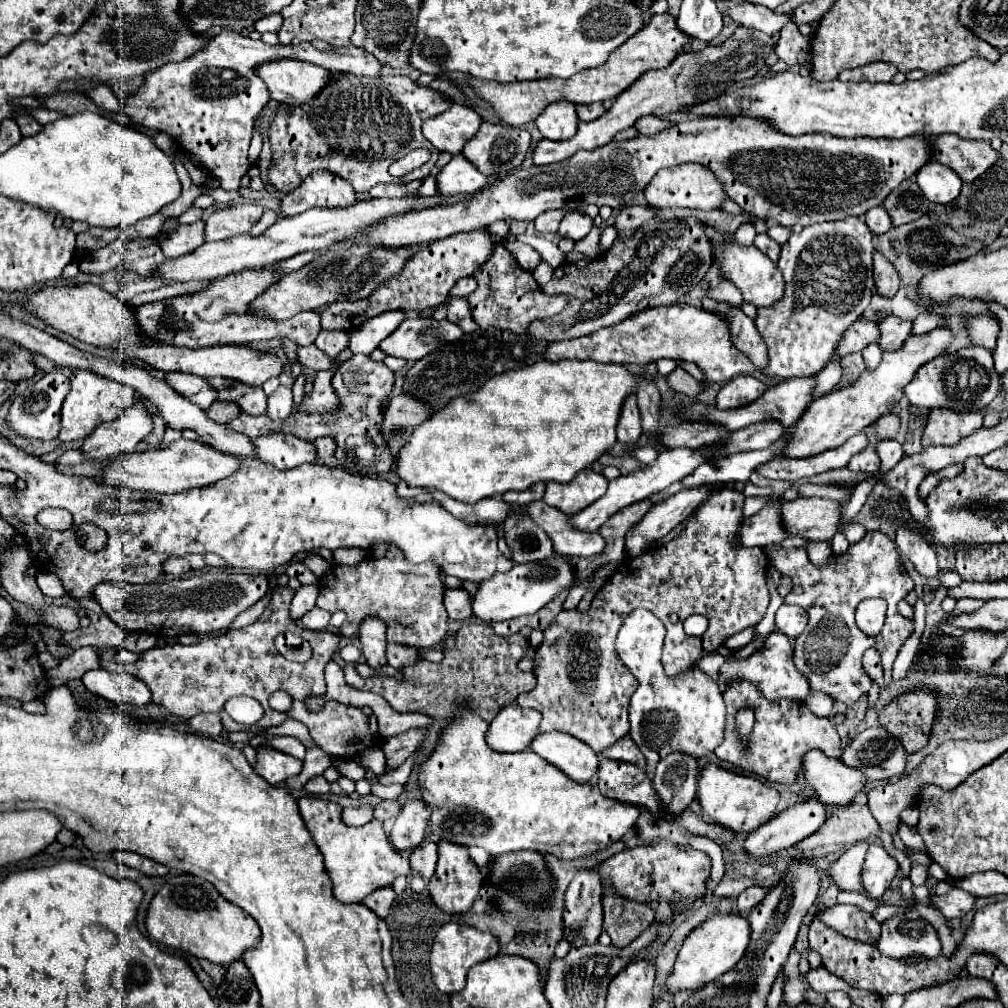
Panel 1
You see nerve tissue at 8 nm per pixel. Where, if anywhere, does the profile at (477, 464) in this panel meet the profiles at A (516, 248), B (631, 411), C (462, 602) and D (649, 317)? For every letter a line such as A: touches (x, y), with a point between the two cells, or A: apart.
A: apart
B: touches (620, 413)
C: apart
D: touches (584, 359)

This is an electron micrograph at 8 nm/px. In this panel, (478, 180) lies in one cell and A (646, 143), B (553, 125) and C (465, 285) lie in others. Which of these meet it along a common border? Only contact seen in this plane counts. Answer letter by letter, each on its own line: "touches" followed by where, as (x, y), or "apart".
A: touches (483, 188)
B: apart
C: apart

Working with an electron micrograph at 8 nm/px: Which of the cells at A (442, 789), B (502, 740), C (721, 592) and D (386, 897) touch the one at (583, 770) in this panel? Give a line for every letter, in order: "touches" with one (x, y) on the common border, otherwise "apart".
A: touches (557, 767)
B: touches (533, 738)
C: touches (574, 737)
D: apart

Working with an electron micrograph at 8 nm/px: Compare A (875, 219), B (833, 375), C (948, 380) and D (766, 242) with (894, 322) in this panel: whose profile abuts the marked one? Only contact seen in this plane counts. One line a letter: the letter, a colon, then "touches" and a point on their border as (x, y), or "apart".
A: apart
B: apart
C: apart
D: apart

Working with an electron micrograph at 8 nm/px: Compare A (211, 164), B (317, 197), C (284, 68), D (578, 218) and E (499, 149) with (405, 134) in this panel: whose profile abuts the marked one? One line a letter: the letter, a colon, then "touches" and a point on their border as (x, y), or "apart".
A: touches (357, 75)
B: touches (330, 172)
C: touches (311, 98)
D: apart
E: apart

